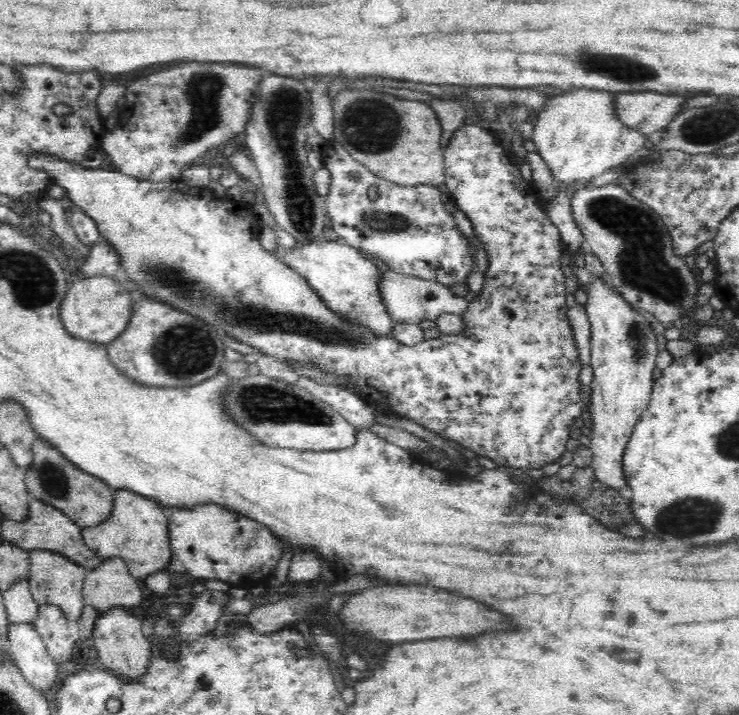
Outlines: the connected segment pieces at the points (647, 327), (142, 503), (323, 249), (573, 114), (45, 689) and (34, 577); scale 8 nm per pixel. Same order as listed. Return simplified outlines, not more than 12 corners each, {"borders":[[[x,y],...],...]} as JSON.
{"borders":[[[594,277],[591,469],[628,488],[624,452],[661,347],[648,318]],[[125,490],[112,516],[82,529],[103,561],[134,581],[170,572],[169,514]],[[341,240],[276,256],[335,312],[390,335],[386,269]],[[617,94],[548,97],[532,140],[560,180],[587,186],[648,144]],[[10,626],[11,662],[32,690],[57,692],[58,665],[34,626]],[[29,554],[34,602],[68,622],[84,612],[87,571],[57,554]]]}

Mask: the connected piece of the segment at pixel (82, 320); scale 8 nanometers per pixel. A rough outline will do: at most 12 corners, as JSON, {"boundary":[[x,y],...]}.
{"boundary":[[109,278],[72,283],[60,304],[64,331],[107,345],[132,304]]}

